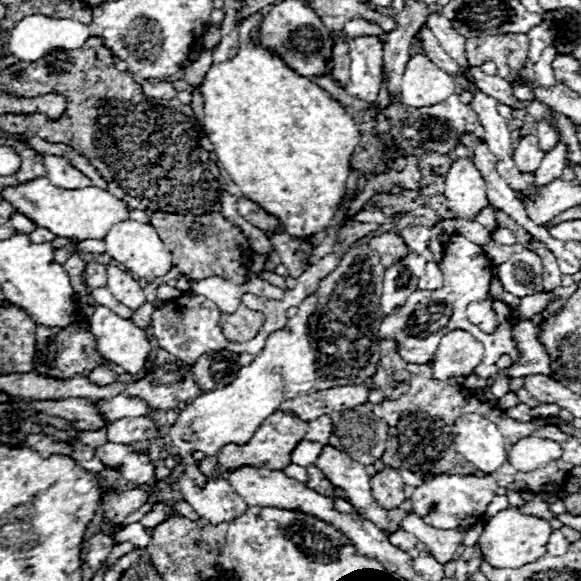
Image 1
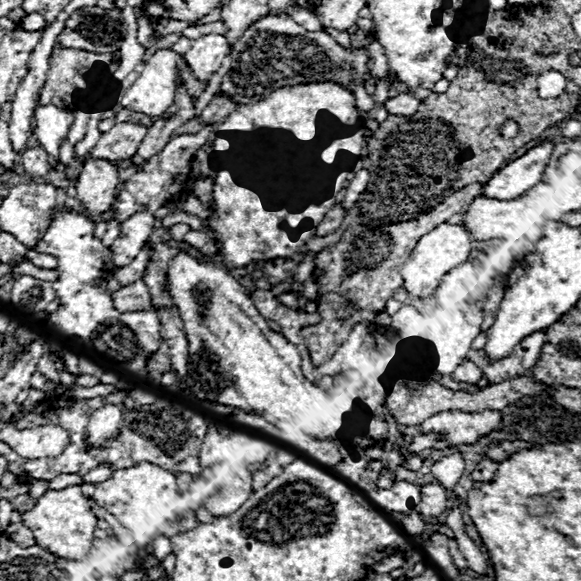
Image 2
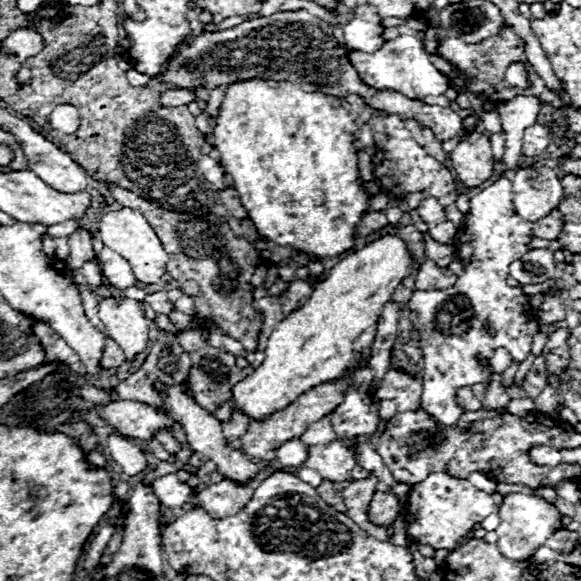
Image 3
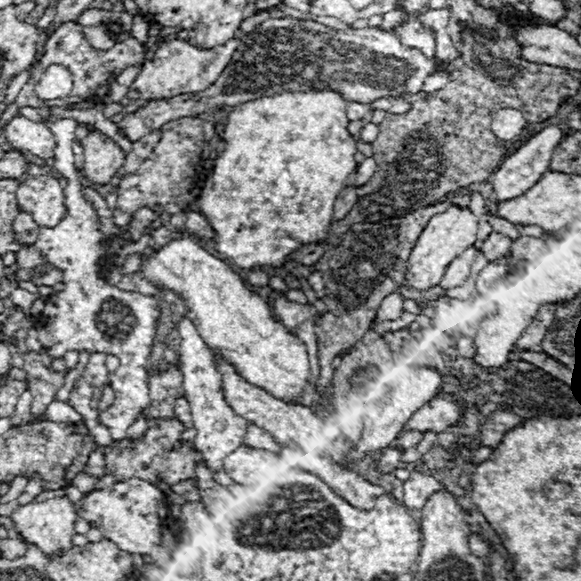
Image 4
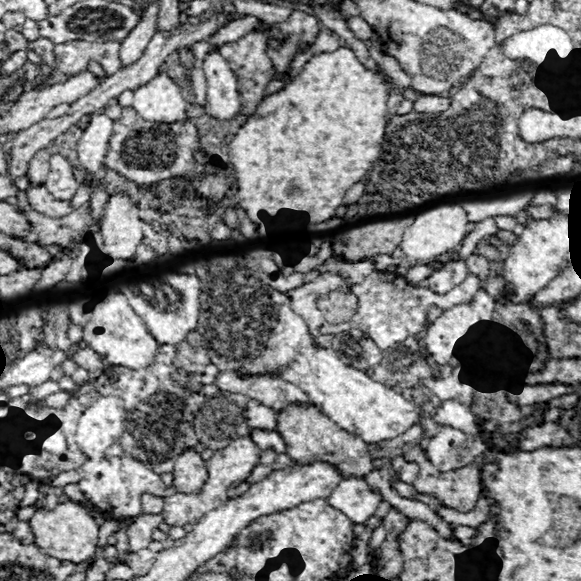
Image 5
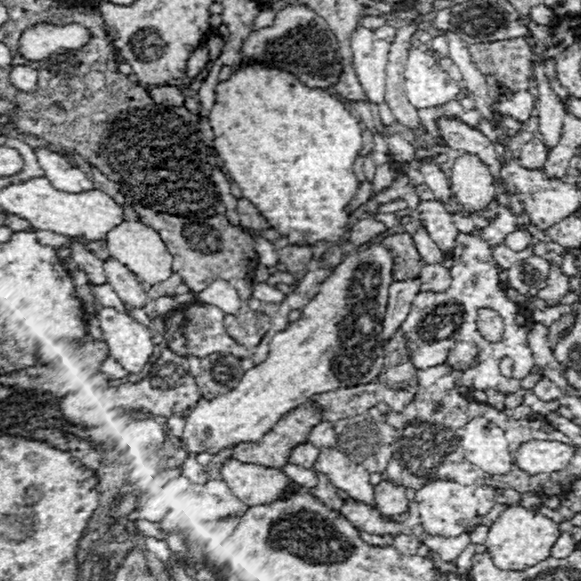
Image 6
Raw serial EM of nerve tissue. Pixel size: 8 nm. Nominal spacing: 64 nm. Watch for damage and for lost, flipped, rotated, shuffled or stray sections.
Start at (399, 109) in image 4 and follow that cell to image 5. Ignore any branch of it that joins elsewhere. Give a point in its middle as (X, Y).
(428, 104)

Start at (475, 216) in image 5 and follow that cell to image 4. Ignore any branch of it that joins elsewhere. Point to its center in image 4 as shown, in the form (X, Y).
(557, 197)

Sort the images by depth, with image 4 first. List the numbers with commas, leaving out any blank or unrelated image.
4, 3, 2, 6, 1, 5

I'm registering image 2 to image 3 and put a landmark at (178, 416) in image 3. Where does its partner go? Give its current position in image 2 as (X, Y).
(397, 426)

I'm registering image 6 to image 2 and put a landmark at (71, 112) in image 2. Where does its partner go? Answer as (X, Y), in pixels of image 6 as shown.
(502, 103)

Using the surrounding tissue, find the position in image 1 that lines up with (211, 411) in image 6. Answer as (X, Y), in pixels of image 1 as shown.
(207, 407)

